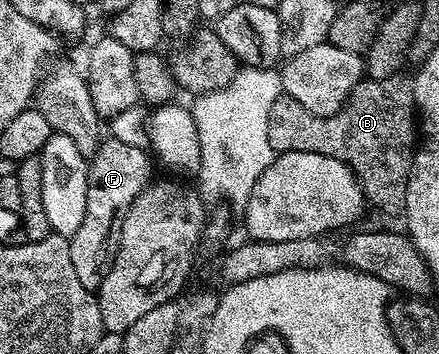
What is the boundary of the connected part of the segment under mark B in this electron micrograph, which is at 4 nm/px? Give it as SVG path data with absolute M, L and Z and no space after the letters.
M405 76L362 81L349 95L348 102L326 118L307 112L299 100L279 97L271 108L270 123L267 124L267 136L277 154L292 150L319 152L347 164L360 178L366 199L372 205L374 202L383 213L397 215L405 209L415 153L413 133L416 135L418 130L413 84Z

